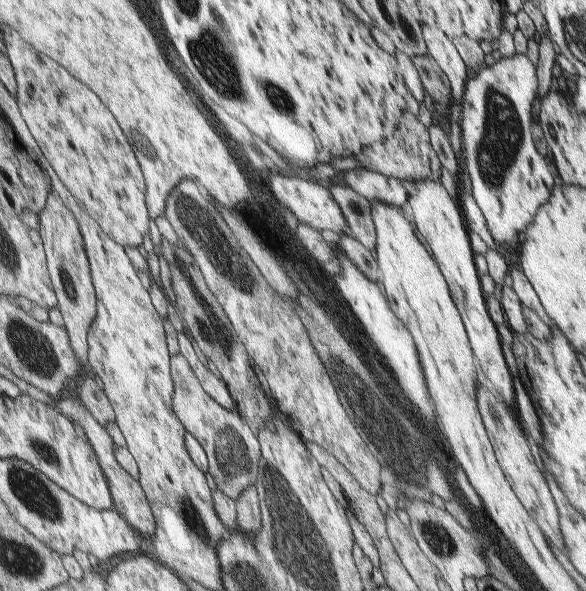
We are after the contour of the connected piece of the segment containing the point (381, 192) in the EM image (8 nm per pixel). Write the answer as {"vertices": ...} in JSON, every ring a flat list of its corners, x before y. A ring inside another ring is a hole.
{"vertices":[[364,167,347,171,338,180,373,203,400,207,408,200,408,185]]}

